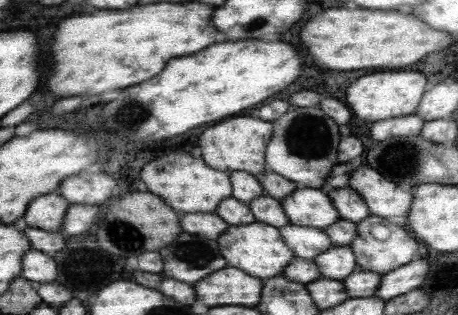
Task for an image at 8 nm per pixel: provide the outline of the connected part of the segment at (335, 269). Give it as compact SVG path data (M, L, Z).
M347 245L331 246L313 260L325 279L342 281L357 271L358 257L354 249Z

